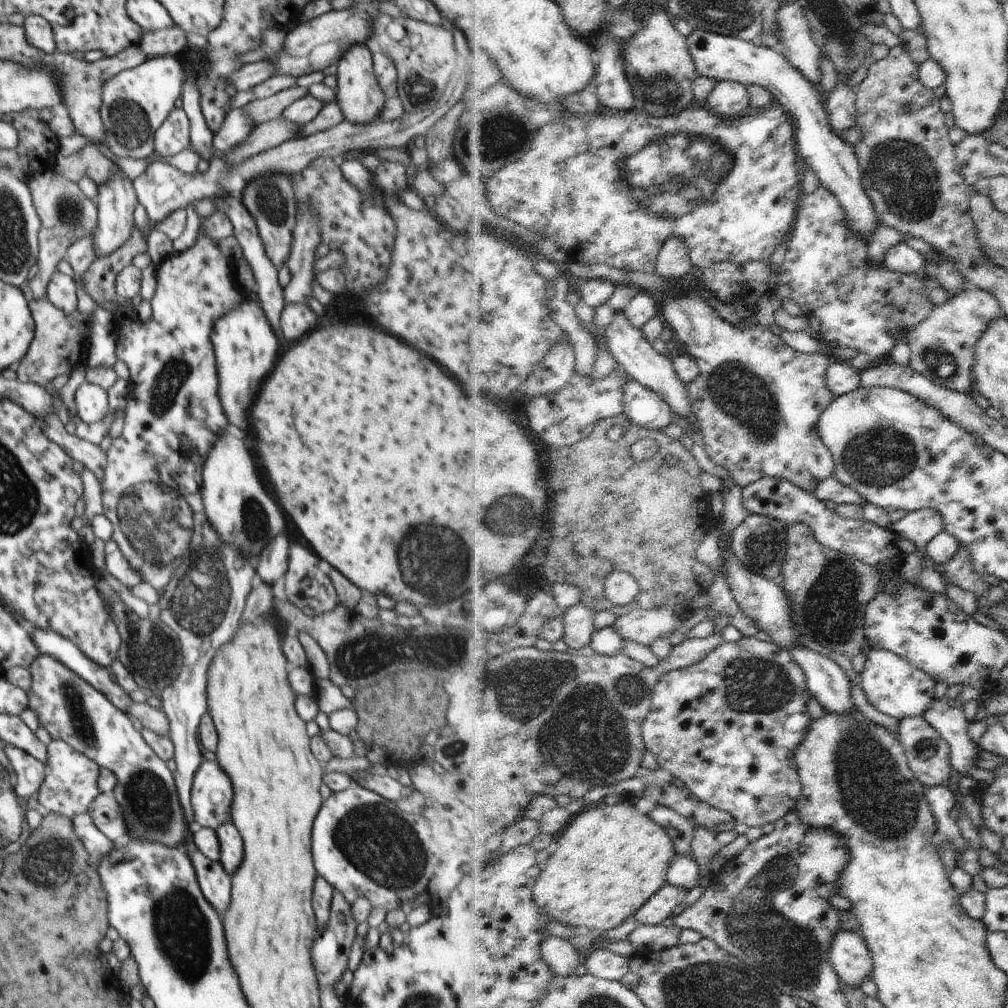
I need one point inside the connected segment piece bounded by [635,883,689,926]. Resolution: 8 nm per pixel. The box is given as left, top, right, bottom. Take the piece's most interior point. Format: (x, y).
(669, 901)

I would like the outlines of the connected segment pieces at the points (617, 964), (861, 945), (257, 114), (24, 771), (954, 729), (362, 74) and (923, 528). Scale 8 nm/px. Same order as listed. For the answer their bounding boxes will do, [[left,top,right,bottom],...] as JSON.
[[585,949,631,982],[831,931,875,986],[245,85,309,124],[5,745,47,798],[923,699,985,776],[335,45,387,125],[890,509,945,551]]

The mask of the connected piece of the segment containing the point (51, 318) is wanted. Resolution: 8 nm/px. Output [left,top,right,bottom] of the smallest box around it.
[15,298,91,386]

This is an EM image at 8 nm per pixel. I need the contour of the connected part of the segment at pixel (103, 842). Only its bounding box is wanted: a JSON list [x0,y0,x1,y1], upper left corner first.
[71,812,114,864]

